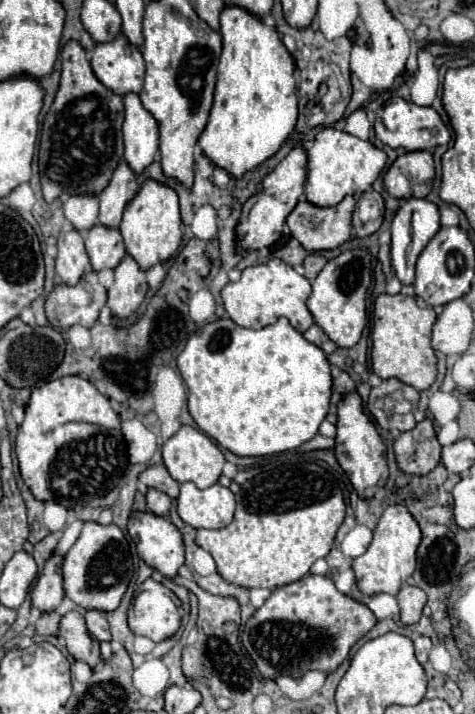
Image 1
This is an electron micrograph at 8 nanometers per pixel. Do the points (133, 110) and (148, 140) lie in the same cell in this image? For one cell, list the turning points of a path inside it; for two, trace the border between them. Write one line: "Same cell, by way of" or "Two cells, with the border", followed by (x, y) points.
Same cell, by way of (147, 140)

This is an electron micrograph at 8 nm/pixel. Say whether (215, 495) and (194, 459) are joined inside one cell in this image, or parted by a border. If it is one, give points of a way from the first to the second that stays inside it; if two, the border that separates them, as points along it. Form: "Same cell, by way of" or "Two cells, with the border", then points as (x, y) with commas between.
Two cells, with the border (179, 484), (183, 484), (184, 482), (194, 482), (194, 484), (196, 484), (198, 488), (206, 489), (212, 486), (212, 484), (218, 483)

